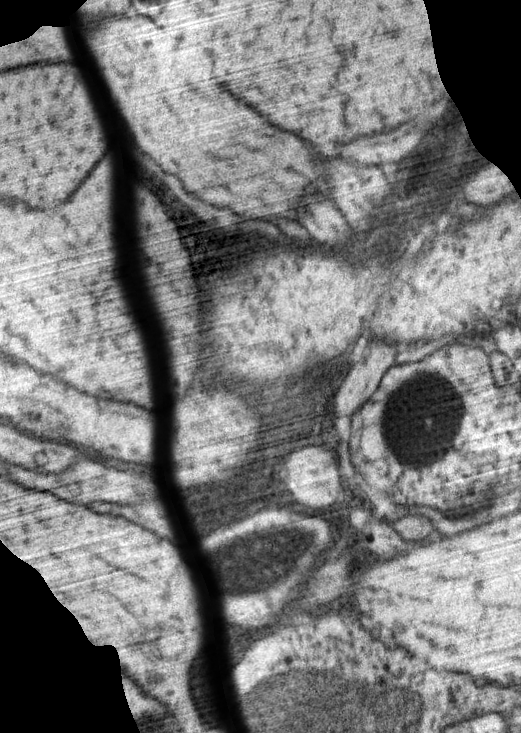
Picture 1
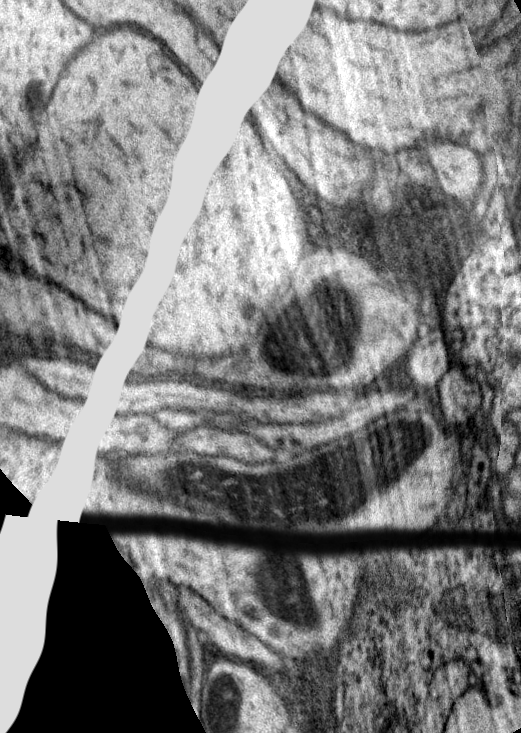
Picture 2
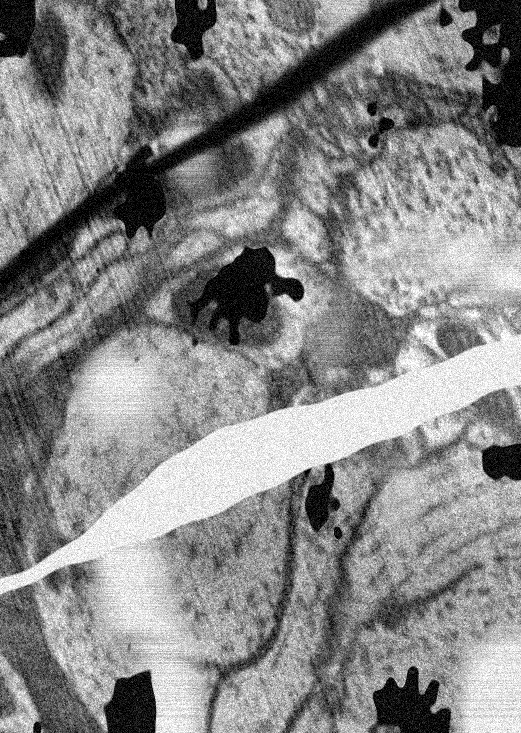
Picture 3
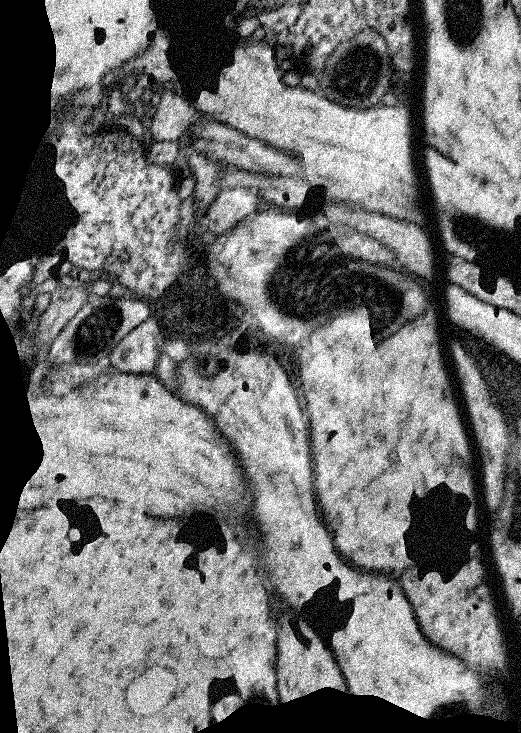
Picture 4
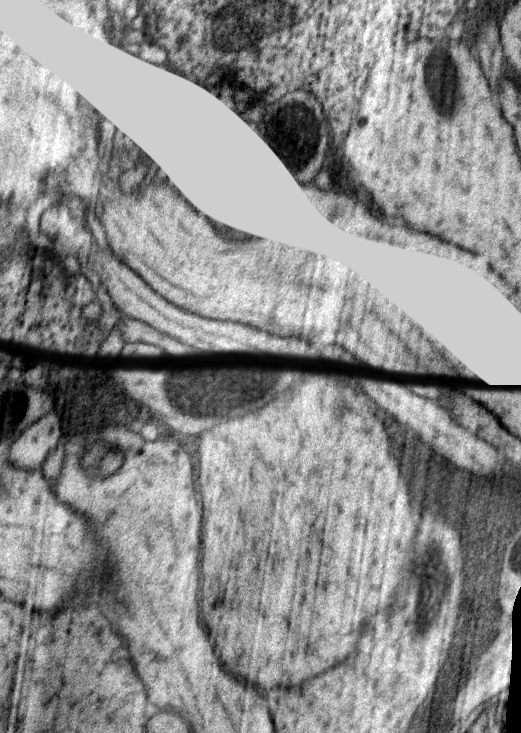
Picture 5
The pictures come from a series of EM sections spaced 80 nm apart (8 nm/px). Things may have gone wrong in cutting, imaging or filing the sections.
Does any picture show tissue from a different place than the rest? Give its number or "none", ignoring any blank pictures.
none

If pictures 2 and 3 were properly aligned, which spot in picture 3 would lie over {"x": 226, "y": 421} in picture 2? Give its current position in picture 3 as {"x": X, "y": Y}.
{"x": 100, "y": 280}

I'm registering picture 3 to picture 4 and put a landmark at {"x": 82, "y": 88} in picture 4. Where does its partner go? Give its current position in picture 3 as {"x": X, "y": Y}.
{"x": 439, "y": 83}

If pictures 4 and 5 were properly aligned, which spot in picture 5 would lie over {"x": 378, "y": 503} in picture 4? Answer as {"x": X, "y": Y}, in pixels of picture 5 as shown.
{"x": 257, "y": 616}

